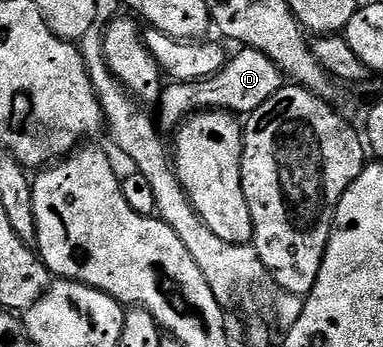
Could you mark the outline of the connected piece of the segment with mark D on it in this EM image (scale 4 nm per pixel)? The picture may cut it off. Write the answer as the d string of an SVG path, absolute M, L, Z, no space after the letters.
M247 47L237 52L239 53L233 54L228 59L222 70L205 81L168 83L160 91L159 101L155 108L157 109L155 118L160 127L176 129L195 113L208 109L246 116L256 111L261 104L285 85L283 71L277 68L264 53Z

